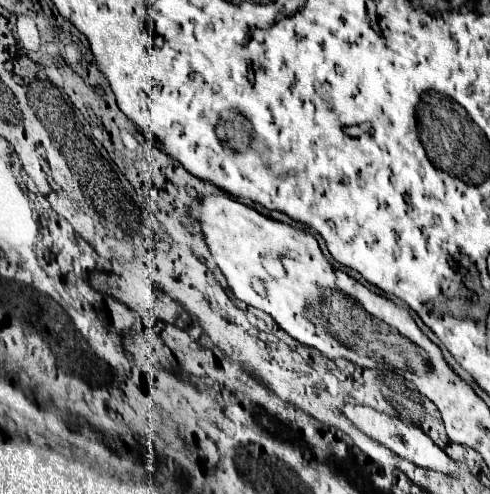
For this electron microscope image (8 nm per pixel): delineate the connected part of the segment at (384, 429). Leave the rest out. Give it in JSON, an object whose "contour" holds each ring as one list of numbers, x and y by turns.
{"contour":[[344,403,342,407,342,413,360,429,364,431,368,437,376,439,378,443,386,445,388,449,392,449,396,455,400,455,402,459,414,463,414,465,420,465,420,467,426,467,426,469,434,469,434,471,440,471,444,475,458,475,458,465,414,423,402,423,398,417,390,417,386,413,380,413,372,407,366,407,366,405,352,405,352,403]]}

